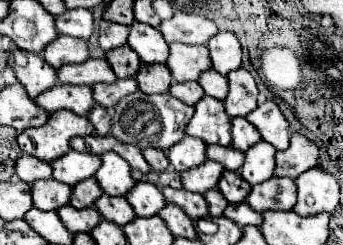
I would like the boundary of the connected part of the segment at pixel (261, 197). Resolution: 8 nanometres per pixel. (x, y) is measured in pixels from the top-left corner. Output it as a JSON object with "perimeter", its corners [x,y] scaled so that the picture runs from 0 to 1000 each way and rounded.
{"perimeter":[[[790,722],[784,739],[743,755],[726,788],[720,829],[767,869],[784,853],[825,853],[848,861],[866,829],[866,755],[854,731],[819,731],[819,722]]]}

